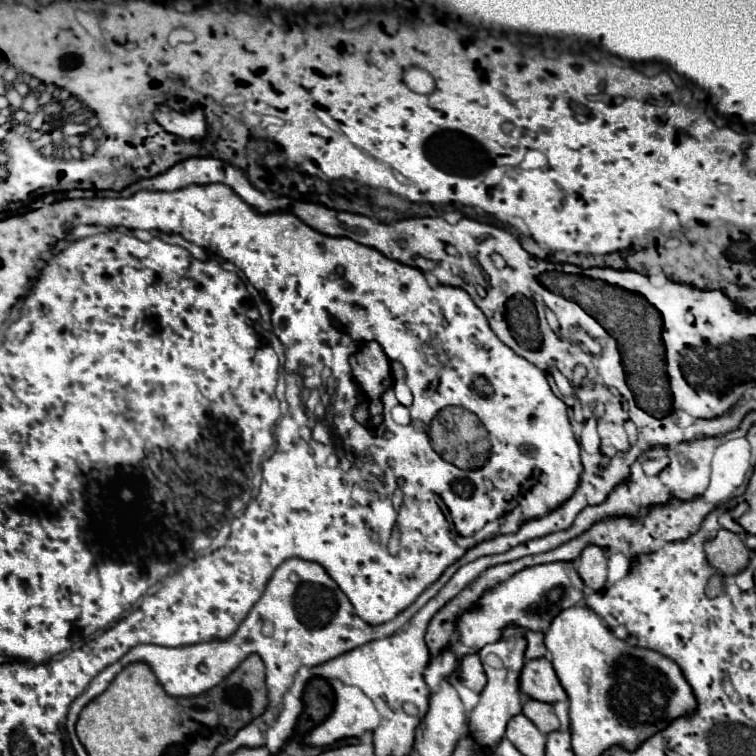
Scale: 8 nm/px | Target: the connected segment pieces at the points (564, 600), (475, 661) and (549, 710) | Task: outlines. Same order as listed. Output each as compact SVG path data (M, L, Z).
M549 562L525 568L499 584L499 588L487 592L487 596L479 600L479 608L475 612L467 612L467 616L459 618L459 642L465 646L483 648L489 642L499 640L501 628L505 628L507 624L517 624L525 630L547 632L557 612L579 604L583 596L585 582L575 570L573 562Z
M463 654L459 658L459 682L463 686L471 688L473 692L483 690L487 676L483 672L483 666L481 666L481 660L477 654Z
M527 698L525 704L523 704L523 714L525 714L543 734L549 734L549 732L553 732L553 730L559 728L559 720L557 720L551 704L543 704L543 702L539 702L539 700Z

